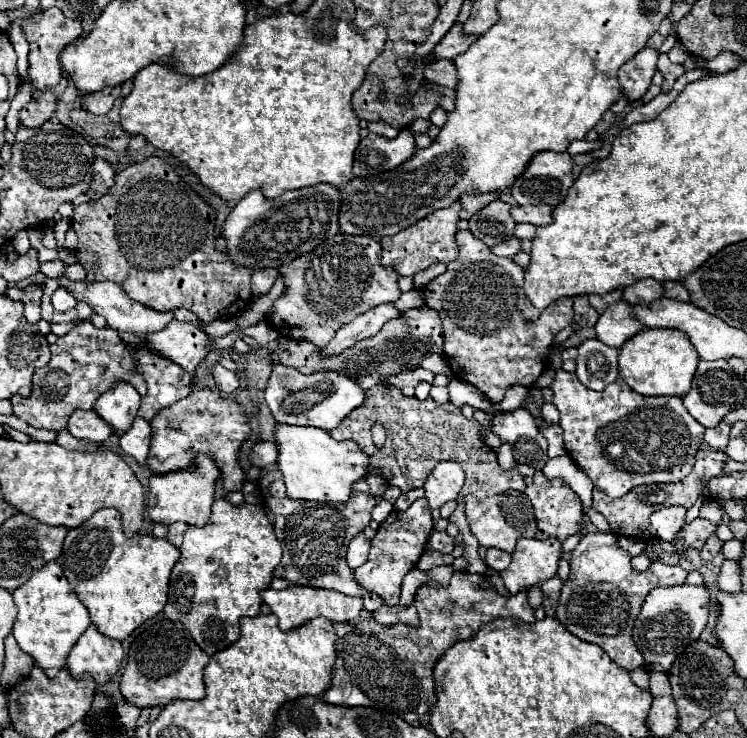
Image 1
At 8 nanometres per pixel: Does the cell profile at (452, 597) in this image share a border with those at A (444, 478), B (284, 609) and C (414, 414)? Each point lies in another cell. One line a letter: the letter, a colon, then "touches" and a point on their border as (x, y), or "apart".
A: apart
B: touches (347, 621)
C: touches (475, 573)

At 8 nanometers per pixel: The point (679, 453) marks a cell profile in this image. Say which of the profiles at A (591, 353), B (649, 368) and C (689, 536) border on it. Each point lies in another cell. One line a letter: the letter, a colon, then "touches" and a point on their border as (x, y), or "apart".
A: touches (592, 389)
B: touches (646, 395)
C: apart

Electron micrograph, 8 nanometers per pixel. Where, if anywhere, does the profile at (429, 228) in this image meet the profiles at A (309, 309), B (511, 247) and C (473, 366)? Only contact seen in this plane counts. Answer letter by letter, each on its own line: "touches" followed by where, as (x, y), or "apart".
A: touches (383, 264)
B: apart
C: touches (457, 247)

